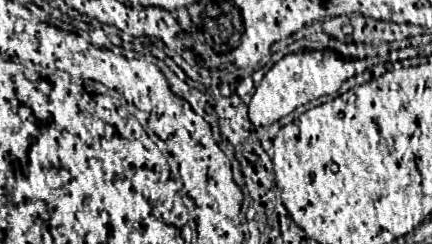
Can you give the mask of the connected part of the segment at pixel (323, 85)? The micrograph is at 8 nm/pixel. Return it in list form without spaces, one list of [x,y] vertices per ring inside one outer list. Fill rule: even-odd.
[[[310,50],[310,52],[288,54],[274,68],[270,68],[268,74],[262,78],[262,82],[258,84],[254,96],[246,104],[248,120],[256,126],[270,126],[306,102],[318,100],[323,96],[333,99],[338,95],[340,84],[344,80],[368,70],[374,64],[376,64],[376,60],[372,60],[372,58],[344,60],[336,54],[332,54],[330,50],[322,50],[322,52]]]

